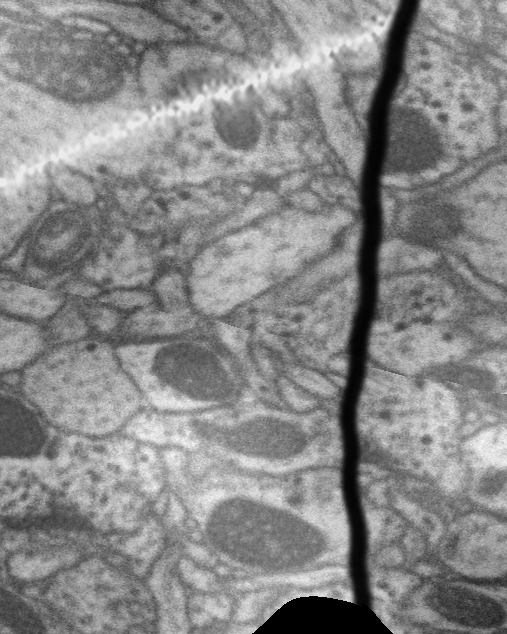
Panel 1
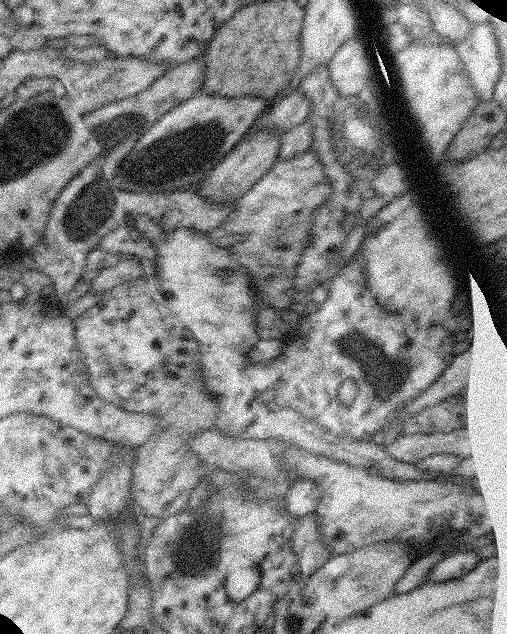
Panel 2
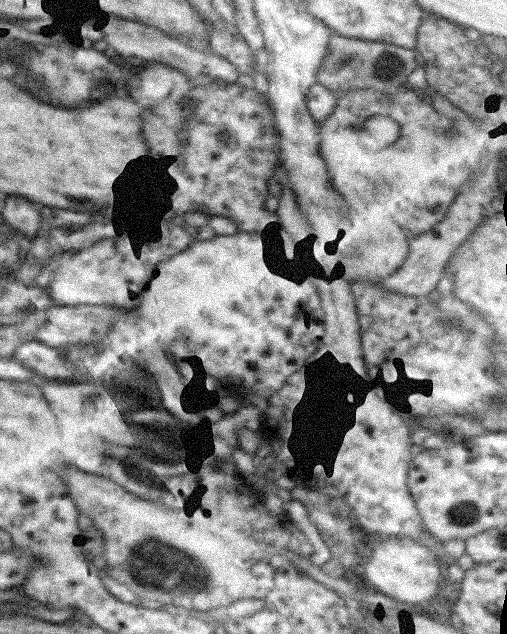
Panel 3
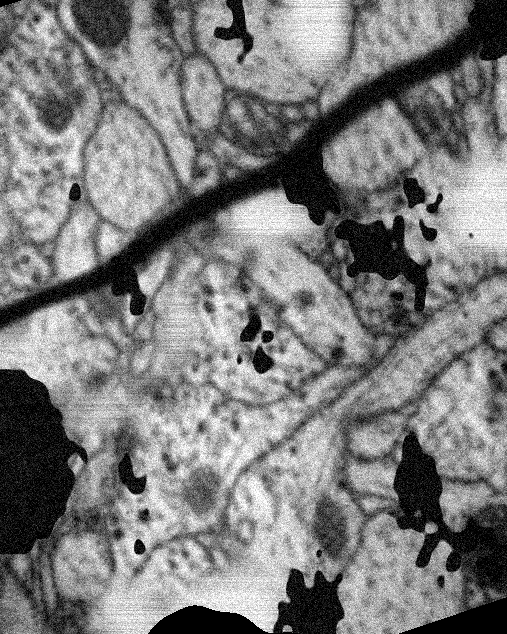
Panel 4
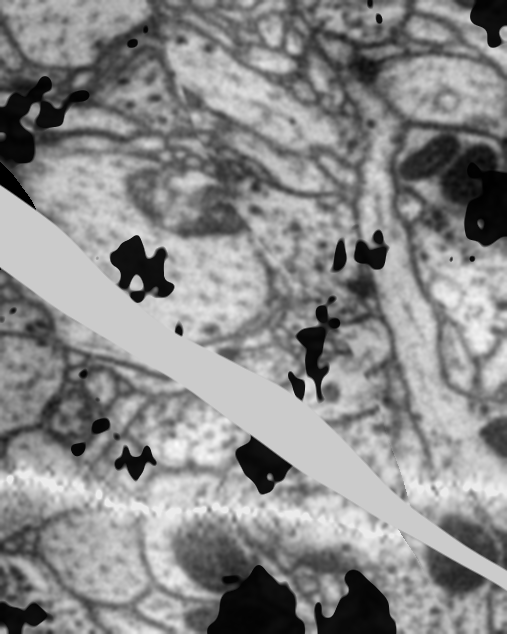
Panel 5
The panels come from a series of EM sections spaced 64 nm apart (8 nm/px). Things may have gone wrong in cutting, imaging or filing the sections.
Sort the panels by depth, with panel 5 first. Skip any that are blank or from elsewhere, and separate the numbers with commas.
5, 4, 3, 2, 1

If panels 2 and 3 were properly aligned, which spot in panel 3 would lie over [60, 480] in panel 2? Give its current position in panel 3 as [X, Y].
[414, 331]

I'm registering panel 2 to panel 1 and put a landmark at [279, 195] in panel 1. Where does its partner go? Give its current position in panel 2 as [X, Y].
[275, 338]

